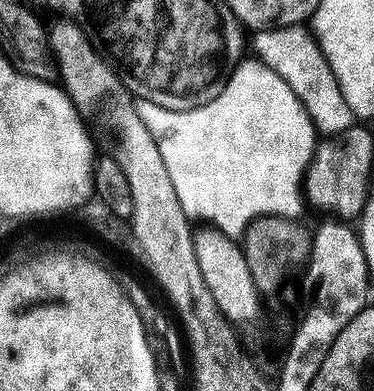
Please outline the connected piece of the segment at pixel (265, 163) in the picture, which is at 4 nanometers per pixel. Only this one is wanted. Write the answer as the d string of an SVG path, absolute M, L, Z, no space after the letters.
M259 61L248 62L241 62L218 98L210 100L198 109L190 109L189 111L162 109L162 105L154 105L154 101L146 101L145 99L136 99L134 103L138 117L142 119L142 125L146 125L146 129L150 129L150 137L154 137L154 145L158 145L158 153L162 153L162 161L166 161L170 181L174 181L174 193L178 193L178 201L182 205L182 209L193 220L209 221L222 233L233 237L243 236L244 228L258 215L299 216L300 207L302 208L301 189L304 170L308 167L308 162L312 159L312 153L315 151L318 142L316 127L313 125L311 117L306 113L304 106L298 101L298 97L294 97L290 85L286 85L286 81L282 81L282 77L278 77L278 73L271 71L265 63Z

